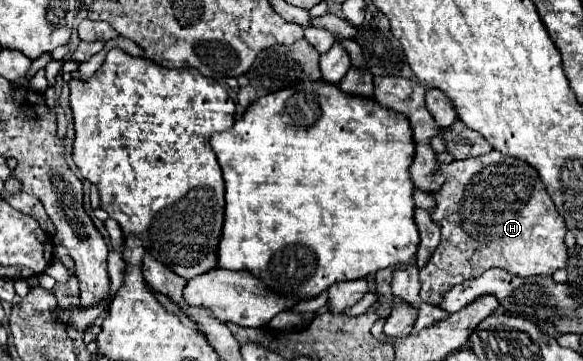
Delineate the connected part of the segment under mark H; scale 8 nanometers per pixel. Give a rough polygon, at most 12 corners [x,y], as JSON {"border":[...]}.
{"border":[[499,151],[441,163],[421,299],[491,267],[553,275],[565,223]]}

